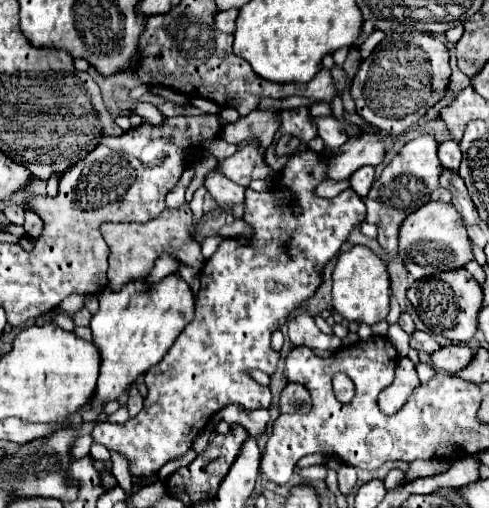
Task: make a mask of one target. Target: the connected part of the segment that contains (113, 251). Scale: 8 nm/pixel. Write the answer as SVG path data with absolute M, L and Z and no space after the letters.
M184 202L178 210L170 210L166 208L158 218L144 222L144 224L114 224L114 222L104 222L100 226L100 232L110 248L110 258L108 258L108 286L112 290L120 290L128 280L142 280L150 274L154 260L168 252L174 254L178 258L186 258L184 262L194 266L194 268L202 268L204 258L200 254L200 246L196 242L190 240L188 236L188 226L192 222L192 212L190 206Z

